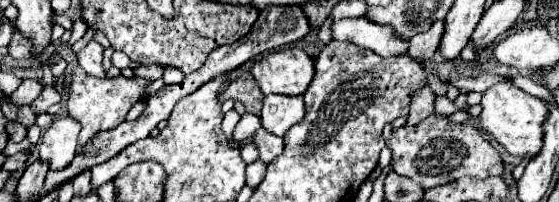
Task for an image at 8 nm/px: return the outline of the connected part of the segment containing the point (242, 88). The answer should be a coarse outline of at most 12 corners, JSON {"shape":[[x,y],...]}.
{"shape":[[250,72],[230,82],[220,100],[238,100],[260,114],[262,90]]}

